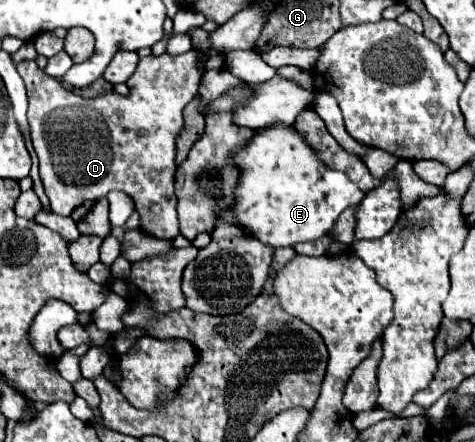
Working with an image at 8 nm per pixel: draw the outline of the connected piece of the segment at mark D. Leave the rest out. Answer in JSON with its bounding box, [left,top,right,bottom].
[17,50,203,240]

